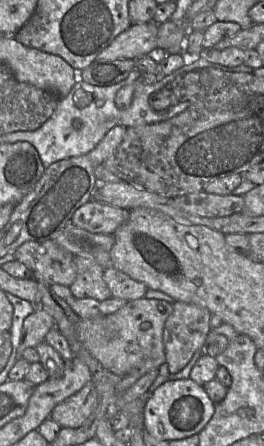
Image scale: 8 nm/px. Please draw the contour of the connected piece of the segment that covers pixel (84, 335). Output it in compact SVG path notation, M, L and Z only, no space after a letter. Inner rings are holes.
M141 298L128 301L118 311L106 316L80 318L78 338L102 365L118 376L144 375L166 362L163 330L173 304Z

